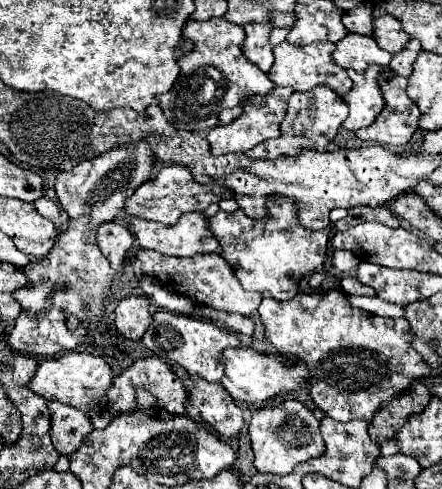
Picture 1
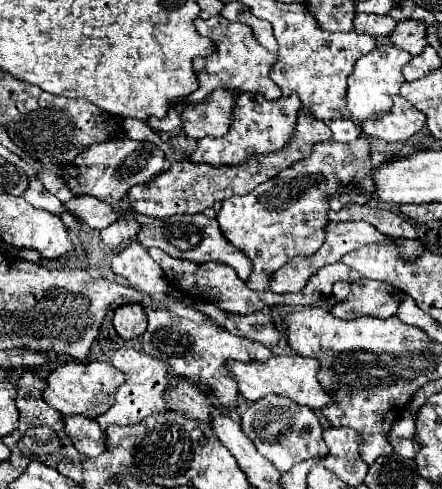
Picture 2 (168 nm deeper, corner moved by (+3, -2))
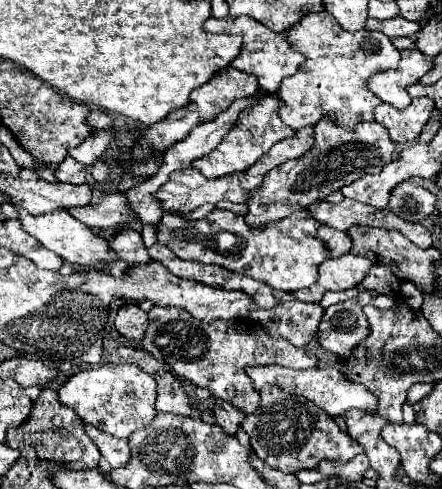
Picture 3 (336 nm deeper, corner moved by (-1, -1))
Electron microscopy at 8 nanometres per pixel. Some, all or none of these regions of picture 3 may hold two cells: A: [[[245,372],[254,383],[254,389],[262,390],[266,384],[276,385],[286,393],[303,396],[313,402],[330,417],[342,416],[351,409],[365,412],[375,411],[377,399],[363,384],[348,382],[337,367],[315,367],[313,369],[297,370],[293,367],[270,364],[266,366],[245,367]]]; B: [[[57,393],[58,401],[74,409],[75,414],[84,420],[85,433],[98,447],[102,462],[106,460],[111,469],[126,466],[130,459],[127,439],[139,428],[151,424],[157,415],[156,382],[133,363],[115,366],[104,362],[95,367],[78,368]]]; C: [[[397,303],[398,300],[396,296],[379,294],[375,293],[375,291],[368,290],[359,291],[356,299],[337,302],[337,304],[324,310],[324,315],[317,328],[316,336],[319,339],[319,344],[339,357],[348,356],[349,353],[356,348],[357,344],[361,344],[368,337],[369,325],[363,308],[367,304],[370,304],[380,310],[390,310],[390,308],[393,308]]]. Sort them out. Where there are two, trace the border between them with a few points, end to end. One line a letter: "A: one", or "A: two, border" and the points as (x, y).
A: one
B: two, border (85, 425), (95, 425), (115, 437), (126, 439)
C: one

